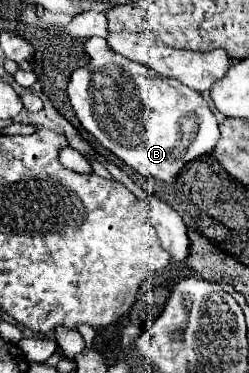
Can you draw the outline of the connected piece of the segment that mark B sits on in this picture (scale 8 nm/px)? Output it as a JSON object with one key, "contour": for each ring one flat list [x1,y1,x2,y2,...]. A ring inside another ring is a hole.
{"contour":[[97,39,97,53,91,55,87,67,73,71,69,99,81,125,103,147,141,175,165,183,175,183,189,161,211,153,219,139,219,127,201,93,113,53,103,39]]}

